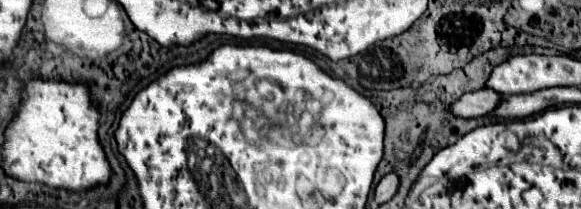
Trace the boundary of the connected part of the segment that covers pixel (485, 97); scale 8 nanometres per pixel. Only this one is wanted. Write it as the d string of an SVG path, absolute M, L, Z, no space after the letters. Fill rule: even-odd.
M494 90L468 92L450 106L450 114L460 118L478 118L488 114L492 108L496 108L496 102L500 102L502 98L504 96L494 94Z

